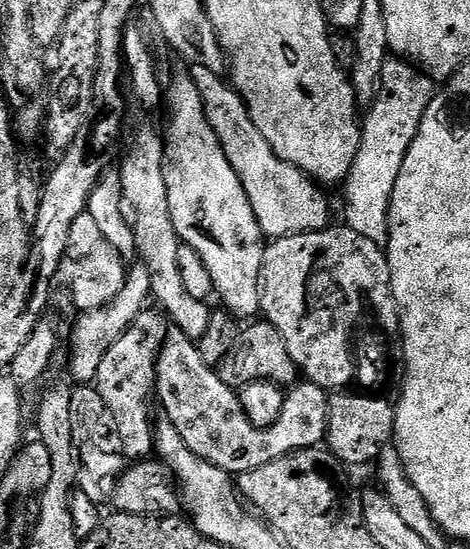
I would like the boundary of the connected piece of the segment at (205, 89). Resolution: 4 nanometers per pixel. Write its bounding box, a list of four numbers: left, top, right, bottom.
[188,66,330,240]

